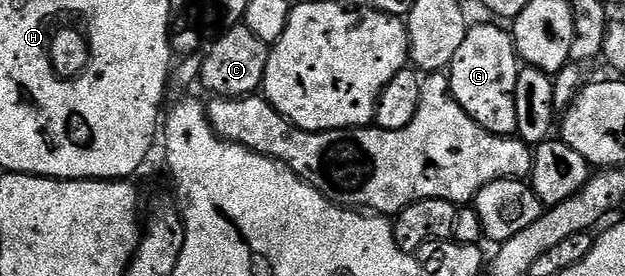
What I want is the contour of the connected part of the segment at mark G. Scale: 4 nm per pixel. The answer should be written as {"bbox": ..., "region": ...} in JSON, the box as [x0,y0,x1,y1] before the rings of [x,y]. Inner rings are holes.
{"bbox":[449,23,521,136],"region":[[[483,23],[480,27],[472,26],[468,30],[449,68],[451,92],[461,109],[465,109],[465,113],[469,113],[469,117],[473,117],[481,129],[494,135],[514,136],[517,132],[515,90],[521,63],[514,55],[515,40],[512,32]]]}

